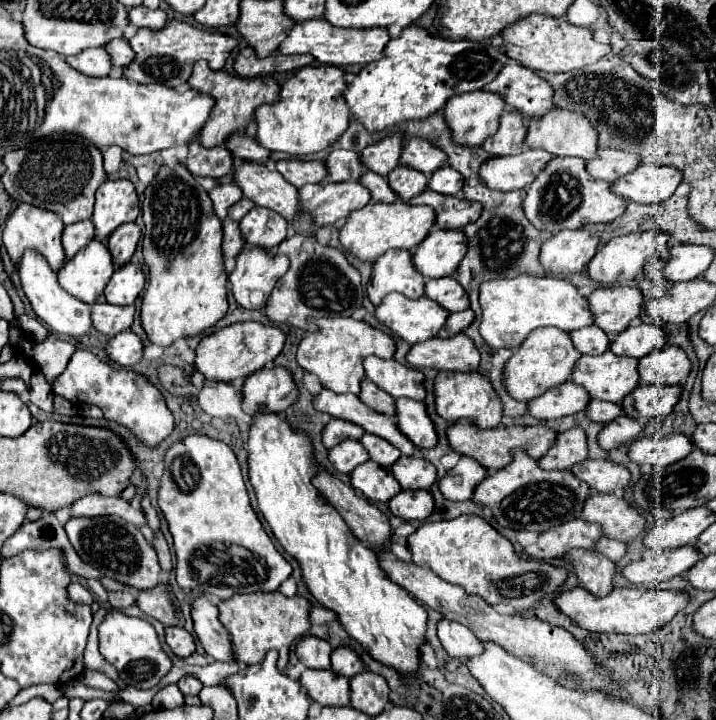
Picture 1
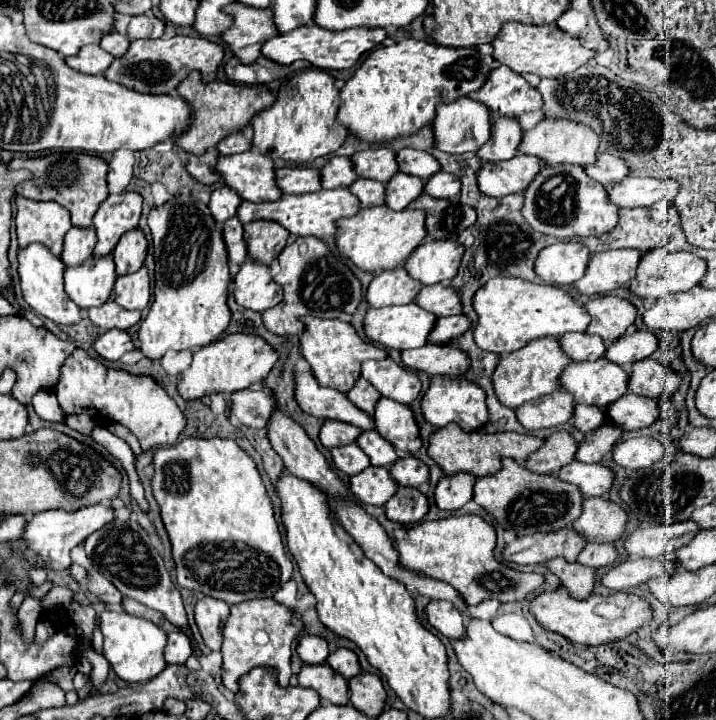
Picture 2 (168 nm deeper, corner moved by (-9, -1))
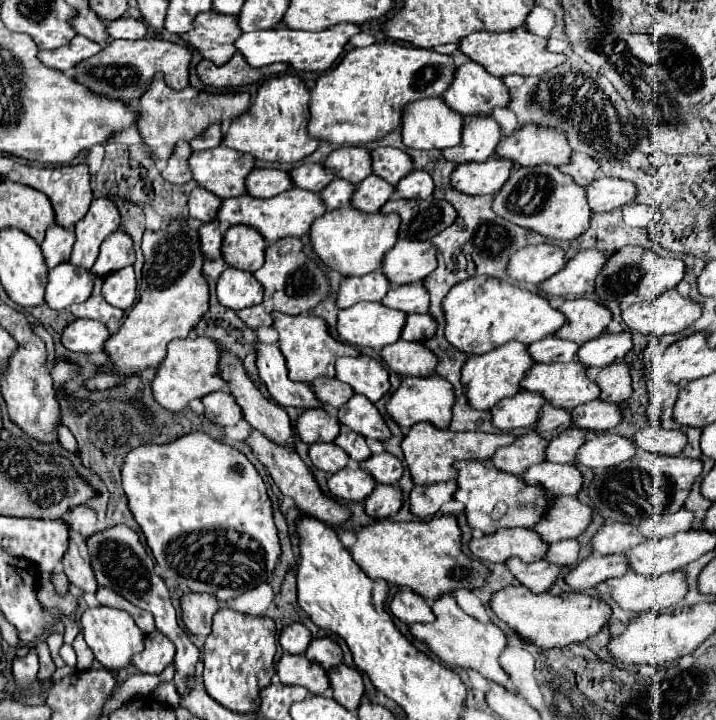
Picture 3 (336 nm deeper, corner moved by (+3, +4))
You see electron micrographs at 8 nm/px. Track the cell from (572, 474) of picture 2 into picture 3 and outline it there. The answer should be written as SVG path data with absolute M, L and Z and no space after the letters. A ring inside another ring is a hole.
M540 463L532 465L522 479L530 485L542 485L552 497L578 495L584 485L584 473L572 463Z

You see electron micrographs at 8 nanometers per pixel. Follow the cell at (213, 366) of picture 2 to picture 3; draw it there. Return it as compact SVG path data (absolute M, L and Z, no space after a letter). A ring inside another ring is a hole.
M188 337L188 339L172 341L168 345L166 359L160 363L158 373L152 381L156 401L170 411L182 411L192 399L226 389L228 381L220 377L220 369L218 369L222 351L224 349L212 337L194 337L194 339Z

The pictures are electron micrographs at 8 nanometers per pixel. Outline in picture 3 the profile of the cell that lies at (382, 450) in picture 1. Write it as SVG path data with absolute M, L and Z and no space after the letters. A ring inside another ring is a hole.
M340 433L334 441L336 445L340 445L354 461L366 461L368 457L372 457L372 451L366 443L364 437L360 437L358 433Z

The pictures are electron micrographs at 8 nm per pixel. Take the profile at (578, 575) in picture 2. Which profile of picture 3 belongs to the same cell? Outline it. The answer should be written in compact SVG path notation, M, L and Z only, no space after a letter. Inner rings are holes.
M518 557L508 559L506 565L514 573L514 577L522 585L526 585L528 589L532 589L534 593L548 591L554 585L554 581L560 575L560 571L562 571L562 565L552 565L548 561L536 561L536 563L526 565Z

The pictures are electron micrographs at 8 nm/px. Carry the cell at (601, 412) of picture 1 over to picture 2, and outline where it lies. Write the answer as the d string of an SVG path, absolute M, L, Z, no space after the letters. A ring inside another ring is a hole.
M576 406L574 408L574 428L588 434L596 430L596 426L604 424L604 412L596 406Z

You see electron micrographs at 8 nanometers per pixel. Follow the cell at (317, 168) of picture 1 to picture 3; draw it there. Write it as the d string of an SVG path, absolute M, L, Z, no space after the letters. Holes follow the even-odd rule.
M254 169L248 175L246 187L248 187L248 195L268 199L292 189L294 181L290 179L290 173L280 169Z

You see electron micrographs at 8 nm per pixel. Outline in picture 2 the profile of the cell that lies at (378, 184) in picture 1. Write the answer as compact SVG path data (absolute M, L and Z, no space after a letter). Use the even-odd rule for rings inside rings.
M358 178L352 186L350 192L360 200L360 208L370 208L370 206L380 206L384 200L384 184L376 180L364 180Z

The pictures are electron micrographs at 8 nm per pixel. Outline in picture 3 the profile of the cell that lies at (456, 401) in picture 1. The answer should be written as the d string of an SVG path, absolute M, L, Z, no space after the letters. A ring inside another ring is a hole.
M404 377L400 387L392 393L386 409L394 417L394 421L404 429L410 429L412 425L420 421L432 421L438 429L446 429L452 421L452 403L454 403L454 393L452 385L444 381L442 377Z

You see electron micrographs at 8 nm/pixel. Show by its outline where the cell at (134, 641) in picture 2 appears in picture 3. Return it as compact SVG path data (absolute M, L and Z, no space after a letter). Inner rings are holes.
M94 607L82 613L82 633L88 647L94 651L96 661L102 663L108 671L120 671L132 665L132 657L144 649L144 633L138 629L134 619L120 609Z

